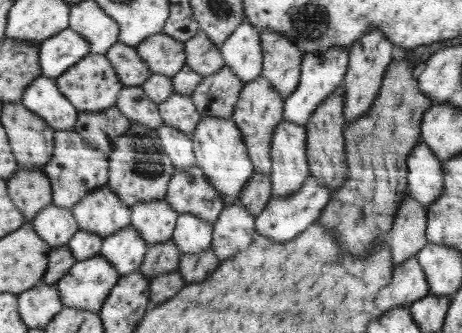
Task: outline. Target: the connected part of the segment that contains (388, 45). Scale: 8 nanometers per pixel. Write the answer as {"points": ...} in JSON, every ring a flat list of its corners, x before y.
{"points":[[368,32,349,47,349,70,346,71,345,86,345,116,352,124,354,120,364,116,374,98,378,96,378,90,382,86,382,78,390,62,392,62,392,41,382,32]]}

